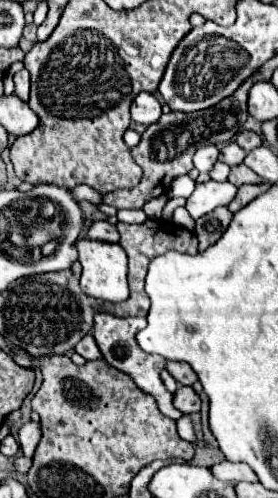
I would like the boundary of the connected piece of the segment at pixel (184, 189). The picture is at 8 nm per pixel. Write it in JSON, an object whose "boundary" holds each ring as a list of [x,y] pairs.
{"boundary":[[[179,176],[175,178],[175,182],[171,182],[169,190],[167,190],[167,196],[183,196],[187,198],[195,188],[195,182],[189,178],[189,176]]]}

